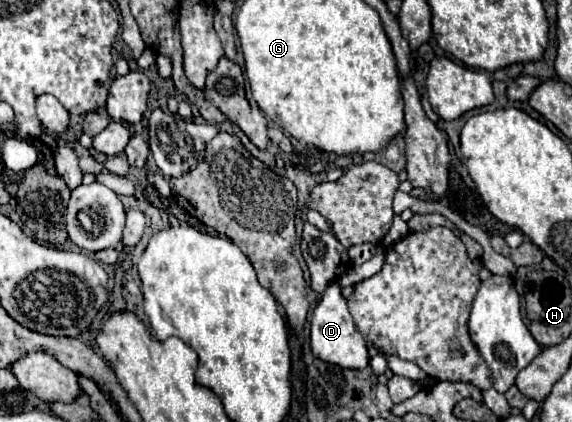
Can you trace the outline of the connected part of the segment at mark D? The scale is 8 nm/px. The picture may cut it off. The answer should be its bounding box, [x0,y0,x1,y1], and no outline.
[311,282,369,370]

